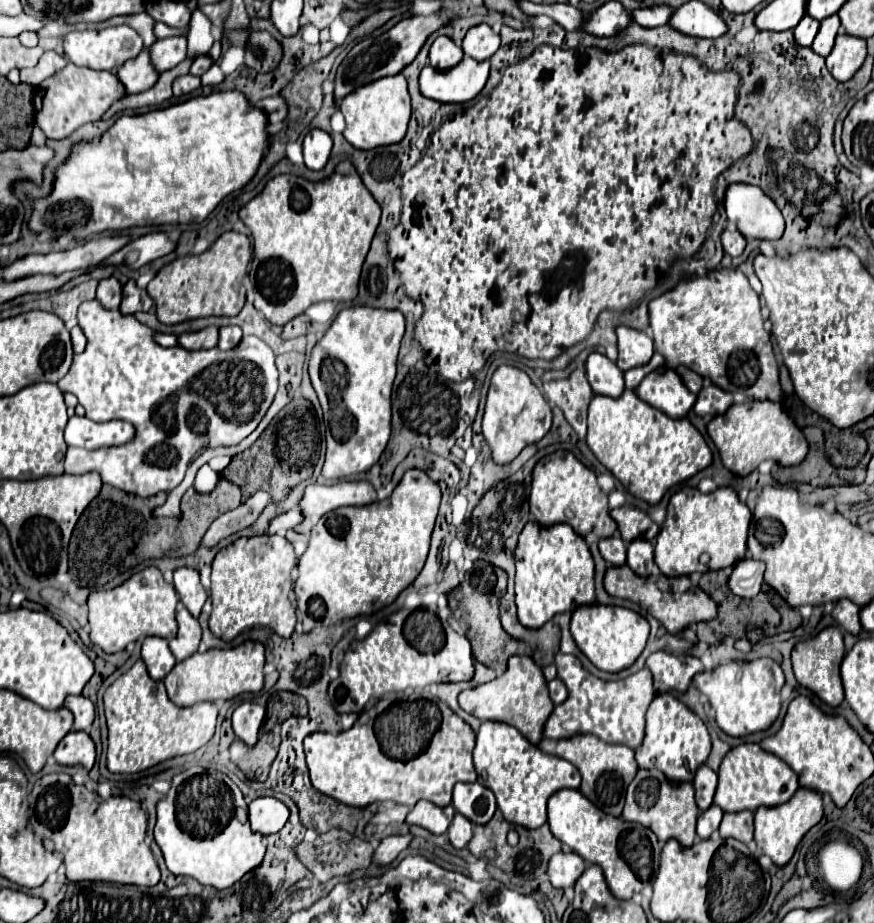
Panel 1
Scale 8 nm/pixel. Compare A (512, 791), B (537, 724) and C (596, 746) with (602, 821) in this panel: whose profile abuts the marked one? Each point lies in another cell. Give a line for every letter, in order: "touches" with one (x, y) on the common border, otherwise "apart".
A: touches (554, 793)
B: apart
C: touches (596, 805)

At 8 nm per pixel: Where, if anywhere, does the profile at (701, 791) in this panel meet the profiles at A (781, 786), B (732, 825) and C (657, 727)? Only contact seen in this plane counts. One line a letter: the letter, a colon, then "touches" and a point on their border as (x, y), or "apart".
A: touches (715, 789)
B: apart
C: touches (696, 771)

